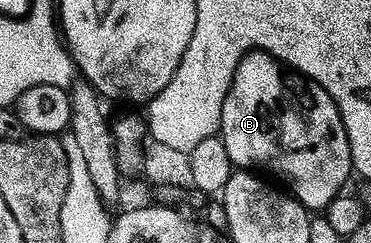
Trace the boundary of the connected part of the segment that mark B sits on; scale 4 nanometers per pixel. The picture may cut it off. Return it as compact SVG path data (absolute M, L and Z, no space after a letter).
M252 50L244 55L242 61L232 77L232 83L228 89L226 100L222 104L220 113L220 128L218 136L226 144L226 152L230 155L233 167L236 168L260 168L256 166L269 166L272 170L277 170L284 177L283 185L290 191L292 197L297 198L309 212L327 211L328 206L336 199L337 194L345 189L344 181L347 180L348 174L353 173L352 157L350 156L350 140L346 136L346 128L342 124L342 116L326 88L319 86L314 80L305 78L303 74L296 73L291 68L285 68L273 54L267 54L264 50Z

